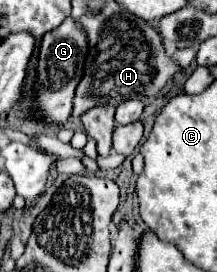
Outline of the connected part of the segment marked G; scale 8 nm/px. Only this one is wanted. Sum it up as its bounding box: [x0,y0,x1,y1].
[37,16,87,124]

